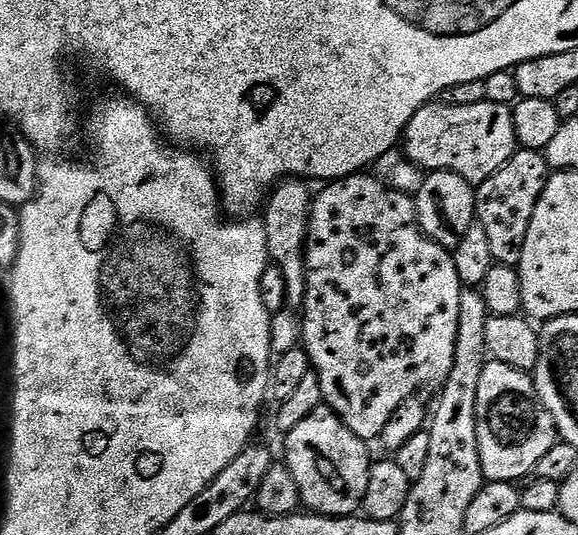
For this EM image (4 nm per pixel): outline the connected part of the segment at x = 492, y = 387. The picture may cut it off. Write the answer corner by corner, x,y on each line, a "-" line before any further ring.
487,362
481,373
481,385
477,385
477,445
484,480
488,483
526,480
556,442
555,422
539,399
534,378
504,363

